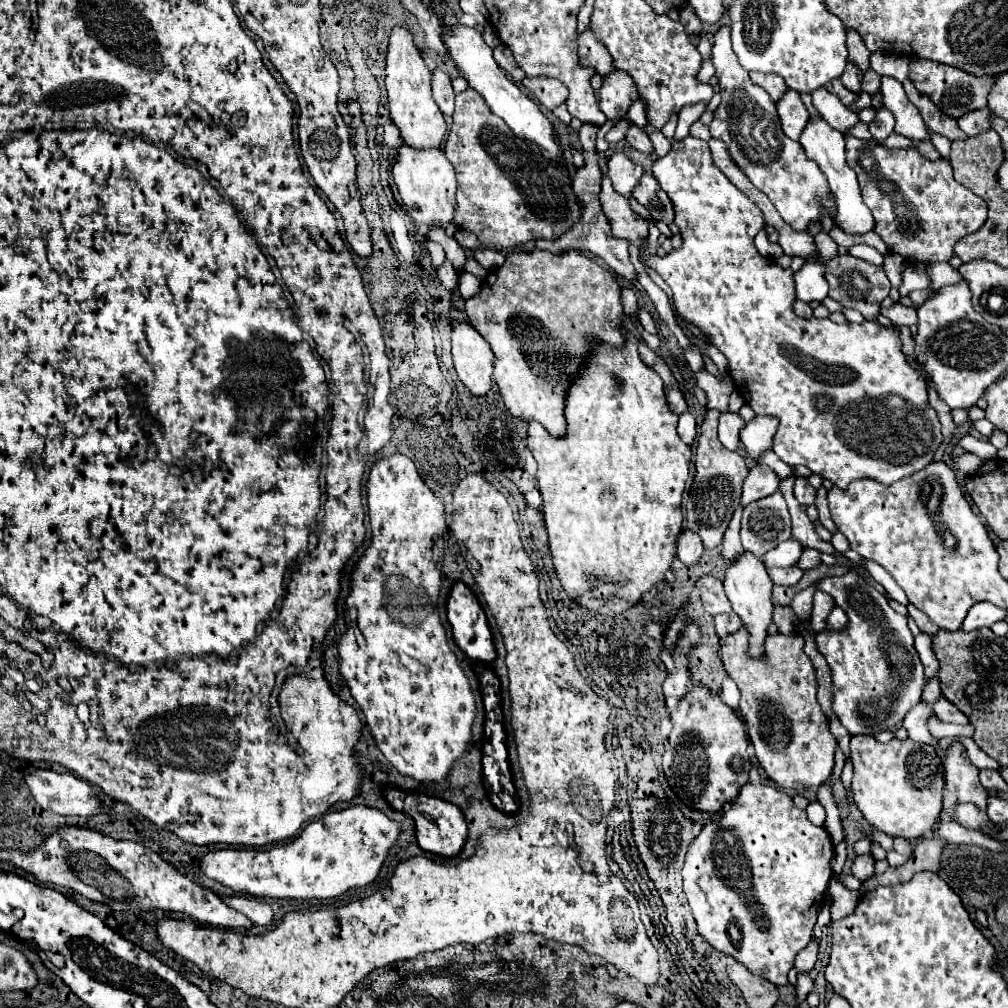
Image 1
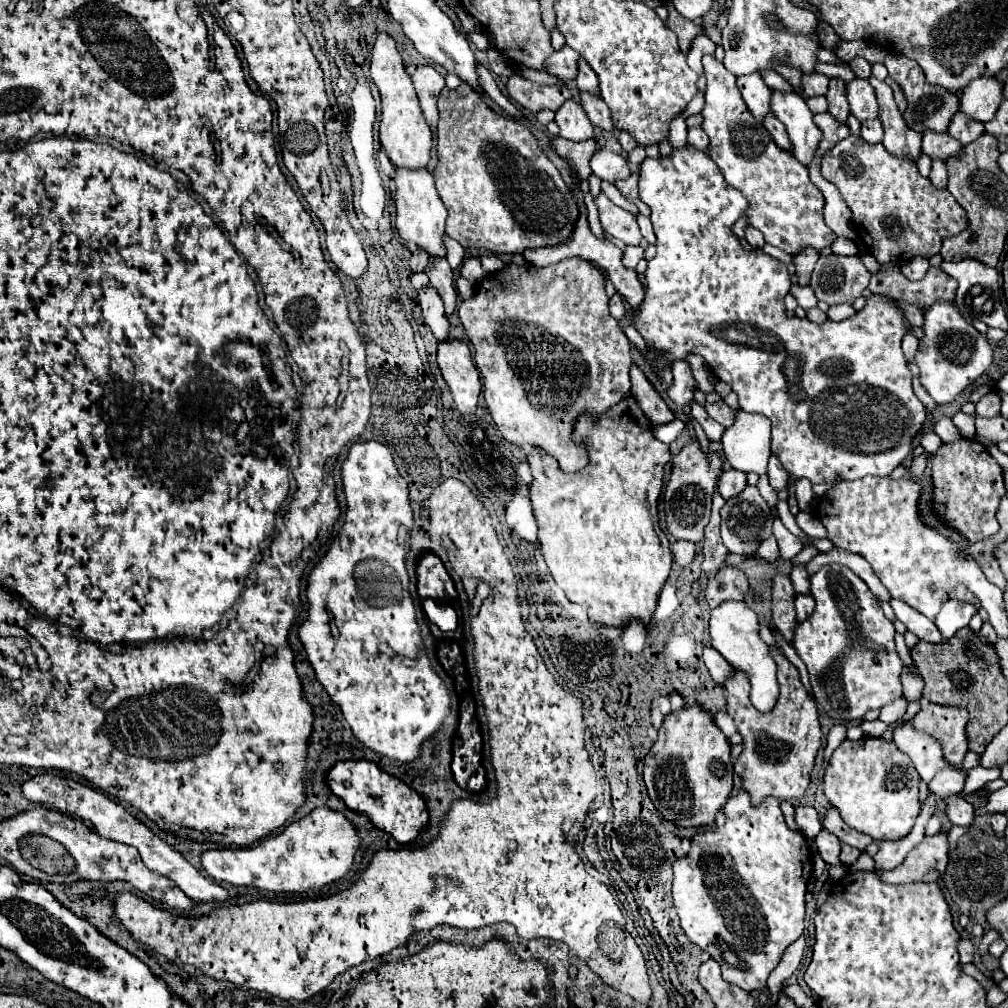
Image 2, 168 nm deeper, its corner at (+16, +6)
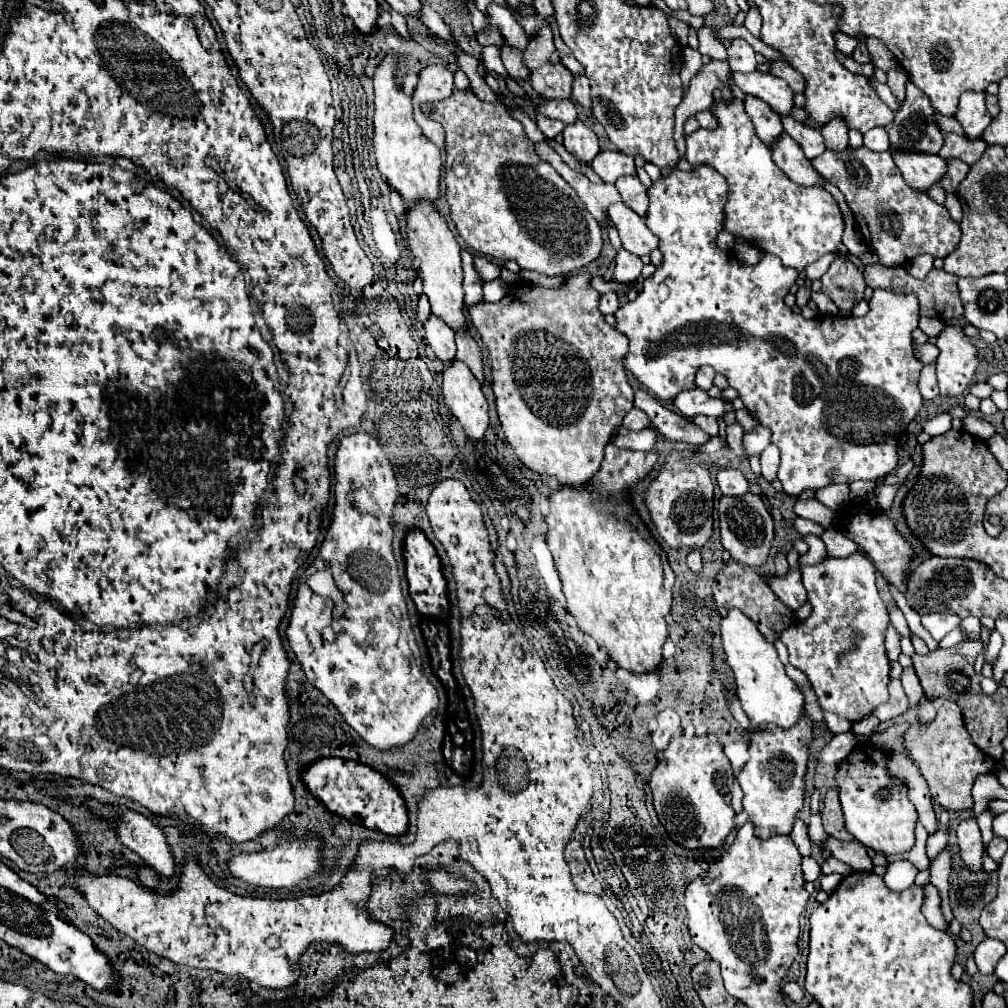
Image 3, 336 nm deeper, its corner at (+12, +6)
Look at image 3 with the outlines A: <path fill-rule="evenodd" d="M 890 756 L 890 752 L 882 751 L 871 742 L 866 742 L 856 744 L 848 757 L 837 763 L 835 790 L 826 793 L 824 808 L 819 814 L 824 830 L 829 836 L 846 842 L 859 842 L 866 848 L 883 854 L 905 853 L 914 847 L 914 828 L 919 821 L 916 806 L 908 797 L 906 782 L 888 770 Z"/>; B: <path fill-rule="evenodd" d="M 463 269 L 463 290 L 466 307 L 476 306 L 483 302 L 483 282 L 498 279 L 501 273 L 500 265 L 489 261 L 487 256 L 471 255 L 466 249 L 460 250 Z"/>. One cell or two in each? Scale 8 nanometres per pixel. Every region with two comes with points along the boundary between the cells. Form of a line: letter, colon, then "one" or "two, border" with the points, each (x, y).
A: two, border (836, 789), (842, 809), (844, 826), (857, 841)
B: two, border (473, 256), (472, 264), (483, 281)

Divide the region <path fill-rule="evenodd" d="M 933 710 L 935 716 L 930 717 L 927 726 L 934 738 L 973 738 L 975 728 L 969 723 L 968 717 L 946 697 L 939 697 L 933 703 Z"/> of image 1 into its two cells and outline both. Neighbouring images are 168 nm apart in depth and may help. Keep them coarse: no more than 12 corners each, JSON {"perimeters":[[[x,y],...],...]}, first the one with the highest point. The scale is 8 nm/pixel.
{"perimeters":[[[946,697],[933,703],[935,717],[943,723],[967,724],[968,717]],[[932,716],[928,729],[934,738],[972,737],[970,723],[948,724]]]}

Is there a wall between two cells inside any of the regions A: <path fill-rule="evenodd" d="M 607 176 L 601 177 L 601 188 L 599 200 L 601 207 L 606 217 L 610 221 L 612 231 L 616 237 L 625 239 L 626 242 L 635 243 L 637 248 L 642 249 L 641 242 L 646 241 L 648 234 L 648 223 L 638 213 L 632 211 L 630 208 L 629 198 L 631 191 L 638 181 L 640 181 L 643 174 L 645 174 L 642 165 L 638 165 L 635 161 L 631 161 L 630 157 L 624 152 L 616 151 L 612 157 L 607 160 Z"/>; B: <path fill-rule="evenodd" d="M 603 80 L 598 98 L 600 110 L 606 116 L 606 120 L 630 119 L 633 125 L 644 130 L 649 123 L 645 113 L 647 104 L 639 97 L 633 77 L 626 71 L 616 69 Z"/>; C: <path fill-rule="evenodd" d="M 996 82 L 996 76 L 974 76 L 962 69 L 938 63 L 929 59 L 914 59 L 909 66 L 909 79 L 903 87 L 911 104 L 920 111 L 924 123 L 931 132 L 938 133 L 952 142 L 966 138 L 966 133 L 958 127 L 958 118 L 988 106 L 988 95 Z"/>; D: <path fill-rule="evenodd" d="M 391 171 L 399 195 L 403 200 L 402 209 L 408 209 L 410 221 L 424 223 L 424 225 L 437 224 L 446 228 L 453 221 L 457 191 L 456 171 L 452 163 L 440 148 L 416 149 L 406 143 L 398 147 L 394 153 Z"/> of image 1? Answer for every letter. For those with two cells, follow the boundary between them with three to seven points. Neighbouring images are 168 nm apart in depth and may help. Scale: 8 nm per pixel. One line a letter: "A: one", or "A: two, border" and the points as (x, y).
A: two, border (606, 176), (610, 179), (611, 186), (628, 198)
B: two, border (639, 98), (627, 109), (623, 117)
C: two, border (909, 77), (909, 80), (917, 88), (956, 120)
D: one

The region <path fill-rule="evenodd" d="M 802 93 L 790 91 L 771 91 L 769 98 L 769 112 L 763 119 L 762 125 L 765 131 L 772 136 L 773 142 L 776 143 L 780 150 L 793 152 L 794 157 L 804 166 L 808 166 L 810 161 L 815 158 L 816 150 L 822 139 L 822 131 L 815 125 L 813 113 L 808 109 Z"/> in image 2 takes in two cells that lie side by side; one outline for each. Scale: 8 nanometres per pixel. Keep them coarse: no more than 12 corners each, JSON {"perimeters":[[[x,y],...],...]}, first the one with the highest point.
{"perimeters":[[[771,91],[769,112],[783,123],[793,155],[815,158],[822,131],[802,93]],[[771,112],[763,119],[765,131],[780,150],[793,152],[788,132]]]}

